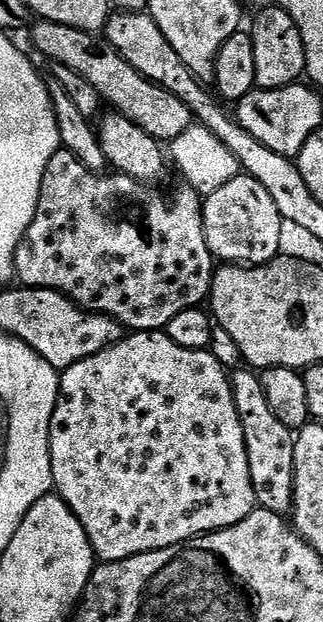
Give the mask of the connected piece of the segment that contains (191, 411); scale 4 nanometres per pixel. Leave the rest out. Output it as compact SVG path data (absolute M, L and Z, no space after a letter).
M163 331L132 332L130 335L124 336L123 340L118 341L117 344L110 345L108 349L102 349L97 355L89 355L77 363L73 363L73 367L62 370L59 379L59 398L55 404L53 419L51 420L51 430L49 431L49 447L51 448L54 492L63 498L64 503L73 511L73 515L77 515L81 527L85 527L85 535L89 535L89 543L100 562L124 561L133 555L141 555L142 553L157 551L165 547L173 547L174 545L184 545L185 542L191 541L195 537L202 537L205 533L219 533L223 529L228 529L237 523L241 523L257 507L255 492L253 491L253 479L249 475L249 455L245 447L245 431L241 431L241 419L237 415L237 403L231 390L231 379L228 370L224 369L221 363L217 363L217 359L207 349L186 349L181 347L177 343L173 343L173 339L169 339L166 332Z

